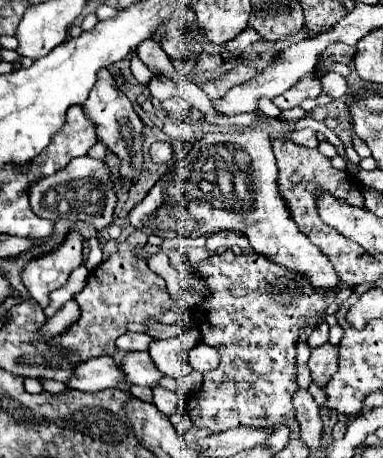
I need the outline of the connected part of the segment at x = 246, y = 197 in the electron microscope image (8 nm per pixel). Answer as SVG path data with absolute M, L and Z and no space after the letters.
M246 127L236 131L210 131L202 139L198 139L188 155L176 163L172 163L160 181L148 191L148 195L132 207L126 217L128 225L144 231L146 235L158 235L162 239L168 237L208 237L212 233L220 233L222 229L230 229L248 237L254 253L272 259L274 263L300 273L310 281L312 287L326 293L326 303L332 303L338 293L340 277L326 255L310 243L310 239L296 227L290 213L286 211L286 201L278 189L278 167L270 147L270 135L262 127Z

